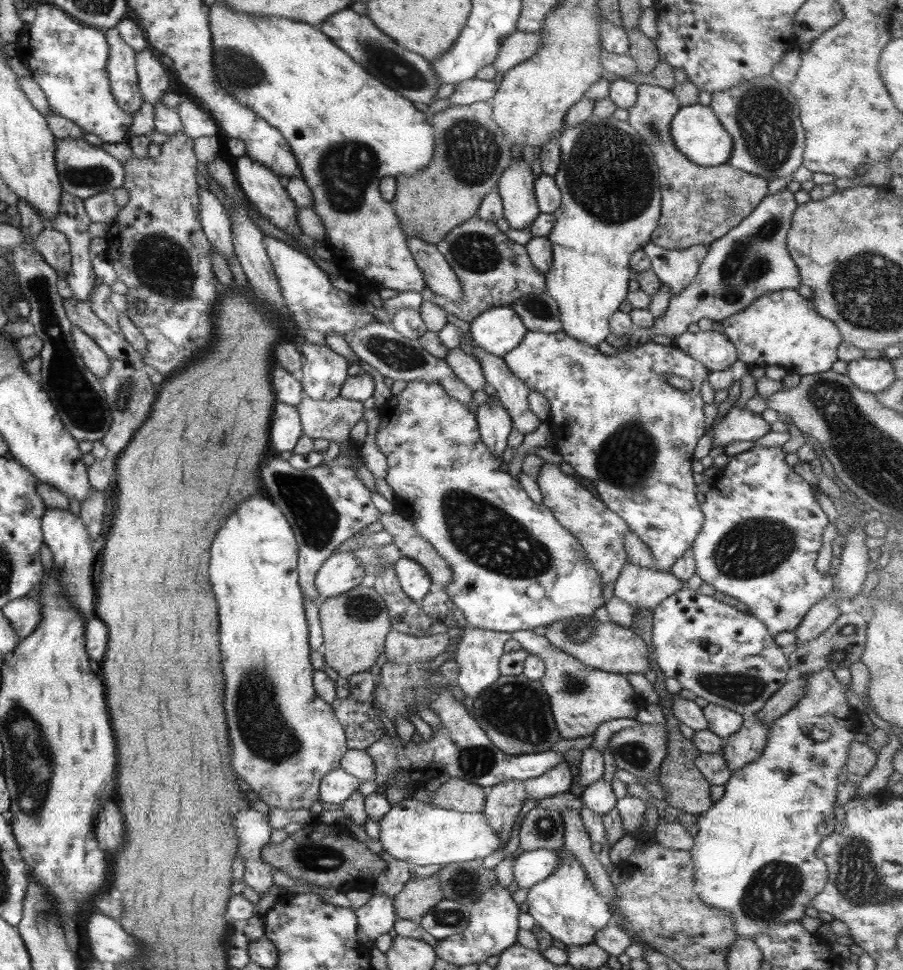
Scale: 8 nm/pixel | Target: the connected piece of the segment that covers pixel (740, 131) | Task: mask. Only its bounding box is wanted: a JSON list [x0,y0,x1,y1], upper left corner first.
[710,75,804,182]

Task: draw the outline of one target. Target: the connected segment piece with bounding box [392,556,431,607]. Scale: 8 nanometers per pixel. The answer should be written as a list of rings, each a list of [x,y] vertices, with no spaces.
[[[400,556],[392,567],[405,596],[421,607],[421,600],[431,583],[425,569],[418,562],[404,556]]]

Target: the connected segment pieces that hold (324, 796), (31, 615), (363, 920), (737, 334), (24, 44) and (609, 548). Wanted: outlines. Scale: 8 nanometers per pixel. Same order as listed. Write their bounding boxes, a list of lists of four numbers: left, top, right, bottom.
[[318,766,360,805],[1,597,39,640],[353,893,397,950],[719,289,842,376],[17,2,133,142],[535,462,629,587]]

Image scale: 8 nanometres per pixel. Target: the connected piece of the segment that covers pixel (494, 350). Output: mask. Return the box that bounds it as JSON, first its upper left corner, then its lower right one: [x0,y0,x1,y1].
[469,306,526,358]

